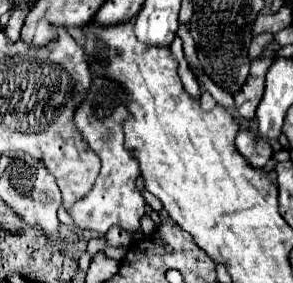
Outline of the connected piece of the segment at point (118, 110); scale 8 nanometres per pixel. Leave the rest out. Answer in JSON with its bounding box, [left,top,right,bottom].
[69,75,145,235]

